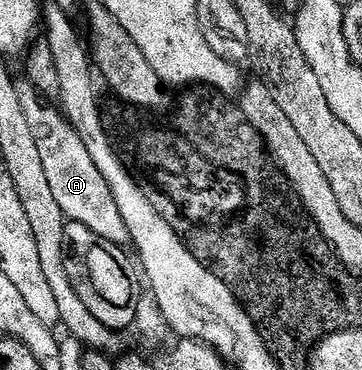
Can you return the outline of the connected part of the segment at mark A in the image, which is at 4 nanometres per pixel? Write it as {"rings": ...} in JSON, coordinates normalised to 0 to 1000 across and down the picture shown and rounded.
{"rings":[[[47,222],[44,241],[50,273],[61,273],[72,327],[116,422],[116,446],[127,454],[127,481],[138,486],[138,511],[149,519],[160,554],[171,554],[180,595],[238,608],[238,619],[271,630],[271,641],[307,657],[351,659],[356,641],[348,597],[337,597],[337,576],[326,576],[326,554],[315,554],[315,522],[304,522],[304,500],[293,500],[282,468],[271,468],[271,446],[249,435],[249,414],[238,414],[227,370],[215,370],[185,319],[157,292],[157,303],[144,292],[152,286],[124,276],[88,238],[86,224]]]}

